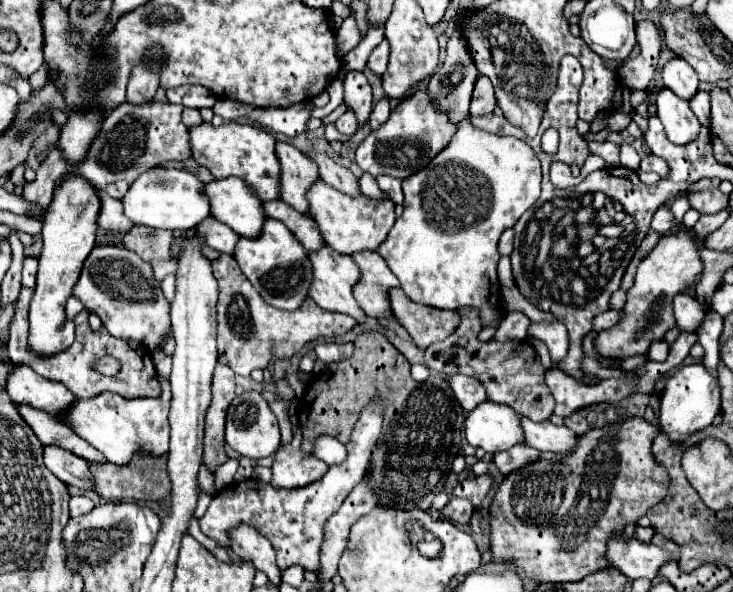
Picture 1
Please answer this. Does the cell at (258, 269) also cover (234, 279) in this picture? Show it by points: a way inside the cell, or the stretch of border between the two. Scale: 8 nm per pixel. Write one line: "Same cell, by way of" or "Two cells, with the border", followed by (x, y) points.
Two cells, with the border (234, 255), (239, 268), (247, 276), (249, 282), (257, 289), (260, 297), (263, 297), (263, 300), (271, 306), (274, 306)

